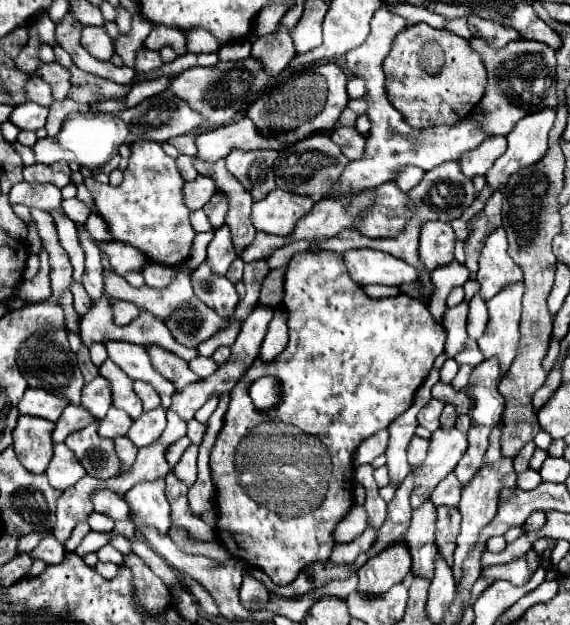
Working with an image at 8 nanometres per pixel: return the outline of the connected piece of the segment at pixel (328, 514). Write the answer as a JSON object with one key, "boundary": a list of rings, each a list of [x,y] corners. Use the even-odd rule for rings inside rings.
{"boundary":[[[305,251],[293,255],[285,271],[283,307],[287,311],[289,343],[285,351],[273,361],[263,361],[257,357],[251,363],[249,371],[245,371],[245,375],[237,381],[237,385],[229,393],[229,409],[225,413],[223,427],[217,435],[209,461],[217,493],[215,527],[219,541],[233,557],[261,569],[277,585],[289,585],[291,581],[295,581],[297,573],[303,567],[311,565],[313,561],[329,559],[333,547],[337,545],[333,539],[333,531],[353,505],[355,449],[363,439],[381,429],[387,429],[387,425],[413,403],[415,391],[427,379],[429,371],[433,369],[433,361],[437,359],[437,355],[443,353],[445,343],[445,331],[425,303],[409,295],[397,295],[379,301],[369,299],[363,289],[349,277],[343,255],[333,251]],[[263,375],[273,375],[277,381],[281,381],[281,401],[276,405],[276,411],[257,411],[251,403],[249,385]],[[265,419],[277,419],[277,423],[293,423],[297,431],[305,431],[305,435],[321,439],[325,451],[329,451],[333,475],[329,475],[329,487],[325,487],[325,499],[321,499],[321,507],[313,507],[313,511],[305,511],[305,515],[277,515],[277,511],[269,511],[269,507],[253,503],[253,499],[249,499],[249,495],[241,491],[241,483],[237,483],[237,471],[233,471],[233,453],[237,451],[237,447],[241,447],[241,439],[245,439],[245,435],[249,435],[249,431],[253,431],[257,423],[265,423]]]}

